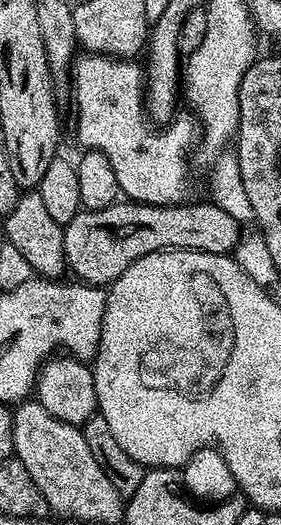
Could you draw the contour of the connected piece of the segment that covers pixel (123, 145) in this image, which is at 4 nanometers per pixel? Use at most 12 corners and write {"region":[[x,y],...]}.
{"region":[[76,55],[75,132],[128,201],[187,192],[197,124],[158,132],[131,58]]}

